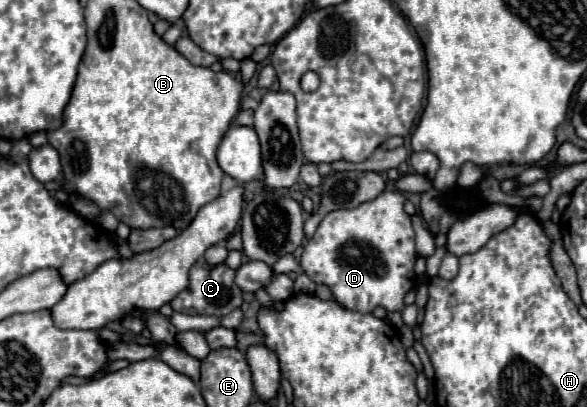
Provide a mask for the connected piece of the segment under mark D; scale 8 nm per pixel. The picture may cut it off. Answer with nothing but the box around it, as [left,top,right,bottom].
[300,190,416,312]

